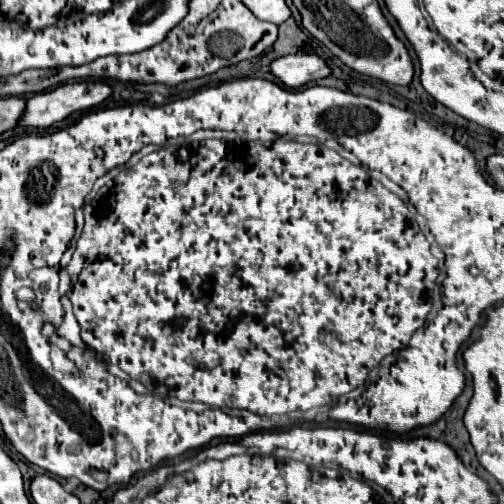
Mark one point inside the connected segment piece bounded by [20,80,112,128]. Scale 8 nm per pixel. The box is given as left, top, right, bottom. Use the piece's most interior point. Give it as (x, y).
(45, 109)

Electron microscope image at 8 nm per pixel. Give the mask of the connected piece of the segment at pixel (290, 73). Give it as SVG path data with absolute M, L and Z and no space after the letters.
M296 54L282 56L272 62L272 74L282 80L288 88L300 88L312 80L328 78L332 74L330 66L316 54Z

